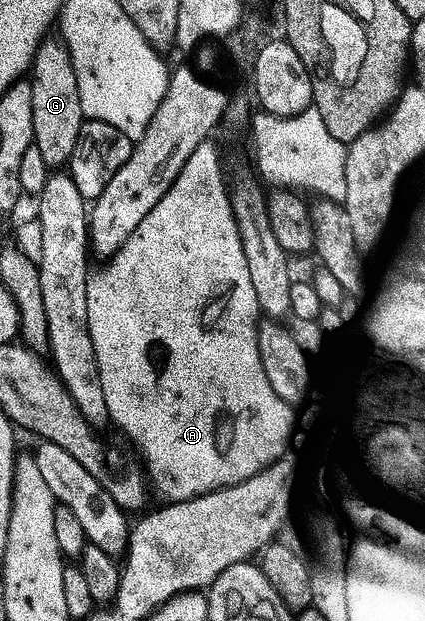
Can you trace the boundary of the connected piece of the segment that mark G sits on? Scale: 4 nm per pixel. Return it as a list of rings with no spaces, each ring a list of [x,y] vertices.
[[[49,39],[40,47],[32,64],[31,88],[35,144],[39,147],[48,169],[57,171],[70,164],[81,129],[87,121],[81,107],[80,86],[77,85],[71,55],[62,42]]]

